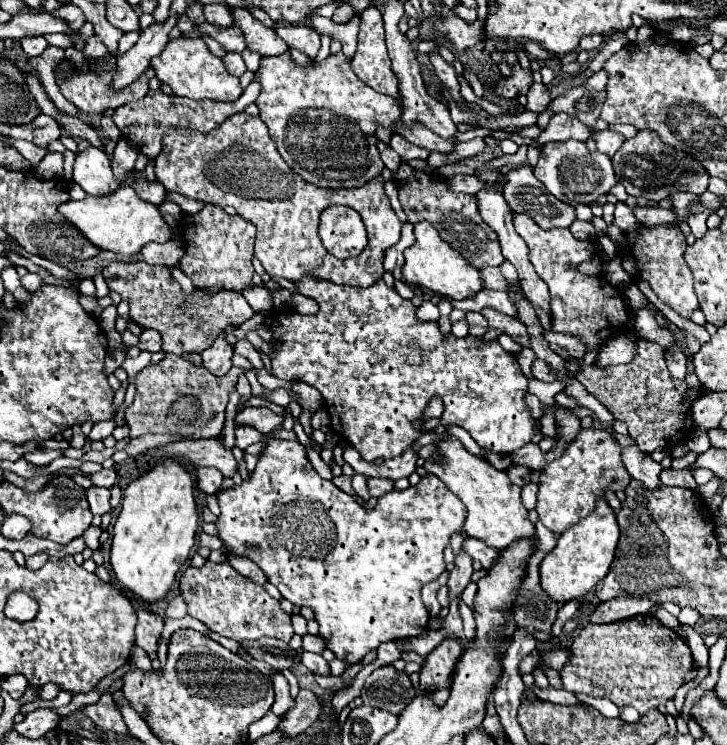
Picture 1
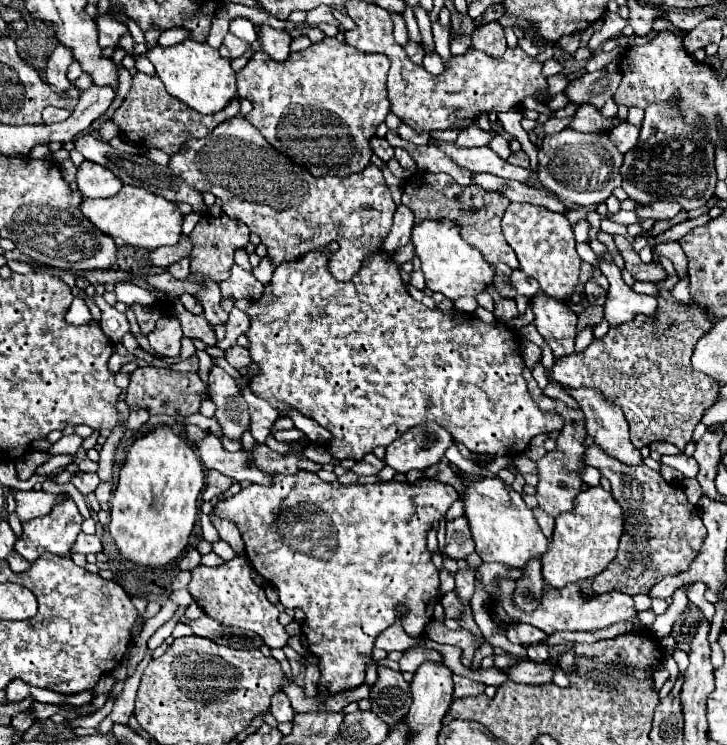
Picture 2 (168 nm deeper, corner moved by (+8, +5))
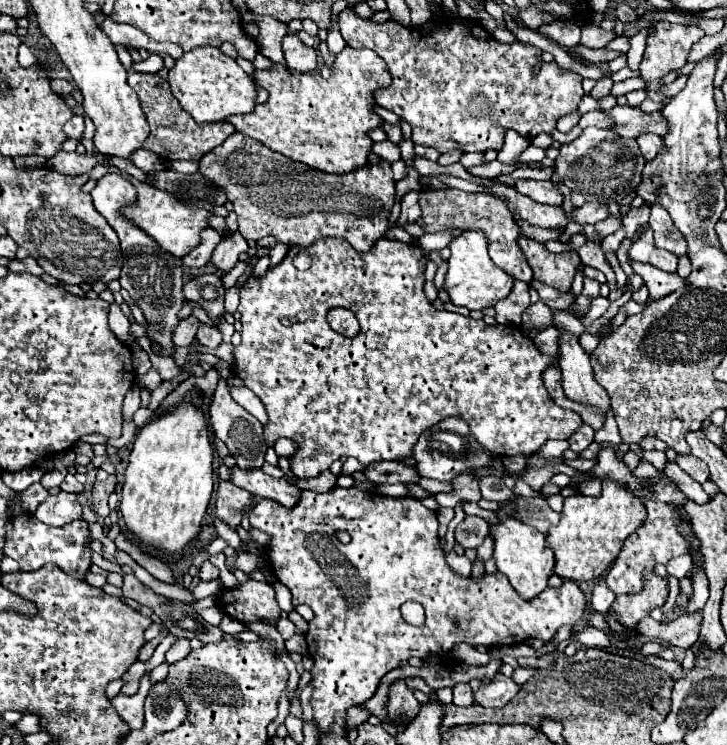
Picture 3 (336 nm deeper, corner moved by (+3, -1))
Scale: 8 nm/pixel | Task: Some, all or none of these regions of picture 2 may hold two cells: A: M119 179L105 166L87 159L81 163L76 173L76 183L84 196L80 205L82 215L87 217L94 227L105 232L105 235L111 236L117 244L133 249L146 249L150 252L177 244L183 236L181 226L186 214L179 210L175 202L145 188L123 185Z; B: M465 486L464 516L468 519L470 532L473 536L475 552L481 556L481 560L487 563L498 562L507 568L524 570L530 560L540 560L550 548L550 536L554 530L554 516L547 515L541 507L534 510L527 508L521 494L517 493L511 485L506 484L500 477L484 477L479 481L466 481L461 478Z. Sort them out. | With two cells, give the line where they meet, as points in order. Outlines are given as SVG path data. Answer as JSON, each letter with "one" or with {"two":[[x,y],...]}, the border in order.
{"A":{"two":[[124,185],[109,197],[87,197],[84,199]]},"B":{"two":[[532,510],[536,523],[542,533],[549,539]]}}

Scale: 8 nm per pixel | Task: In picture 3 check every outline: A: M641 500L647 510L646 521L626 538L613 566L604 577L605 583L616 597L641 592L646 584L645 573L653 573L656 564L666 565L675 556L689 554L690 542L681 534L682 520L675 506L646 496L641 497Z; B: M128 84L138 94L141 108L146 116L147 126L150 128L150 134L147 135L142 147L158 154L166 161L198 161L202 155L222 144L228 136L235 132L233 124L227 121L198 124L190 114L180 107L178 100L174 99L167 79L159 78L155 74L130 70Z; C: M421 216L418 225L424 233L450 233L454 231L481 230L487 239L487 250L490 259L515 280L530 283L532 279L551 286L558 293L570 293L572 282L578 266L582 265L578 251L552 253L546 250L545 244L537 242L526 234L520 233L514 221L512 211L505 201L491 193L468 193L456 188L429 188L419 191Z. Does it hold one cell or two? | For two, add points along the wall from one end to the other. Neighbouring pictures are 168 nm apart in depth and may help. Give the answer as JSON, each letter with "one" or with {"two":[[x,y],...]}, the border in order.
{"A":"one","B":"one","C":{"two":[[520,233],[516,237],[516,243],[531,270],[533,278]]}}

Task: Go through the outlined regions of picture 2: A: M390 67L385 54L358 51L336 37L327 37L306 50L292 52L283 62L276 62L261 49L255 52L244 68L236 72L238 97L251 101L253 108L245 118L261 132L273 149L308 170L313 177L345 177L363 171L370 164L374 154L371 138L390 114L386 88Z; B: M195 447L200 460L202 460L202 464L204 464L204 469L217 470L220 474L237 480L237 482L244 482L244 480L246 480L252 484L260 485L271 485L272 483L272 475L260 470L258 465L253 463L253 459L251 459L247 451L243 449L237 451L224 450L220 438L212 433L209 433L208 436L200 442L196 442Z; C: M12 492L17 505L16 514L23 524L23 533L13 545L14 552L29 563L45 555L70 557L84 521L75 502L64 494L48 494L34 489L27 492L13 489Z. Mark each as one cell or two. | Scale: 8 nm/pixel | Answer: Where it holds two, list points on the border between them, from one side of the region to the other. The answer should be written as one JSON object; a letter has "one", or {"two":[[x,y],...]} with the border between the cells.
{"A":"one","B":"one","C":{"two":[[67,497],[45,515],[33,517],[22,522]]}}

